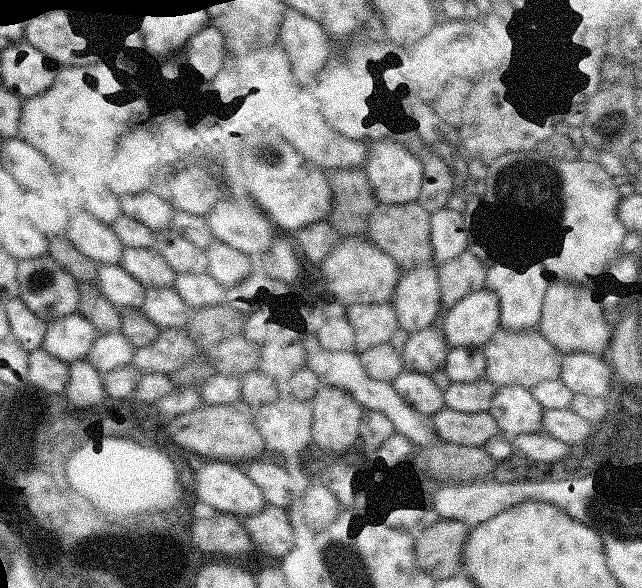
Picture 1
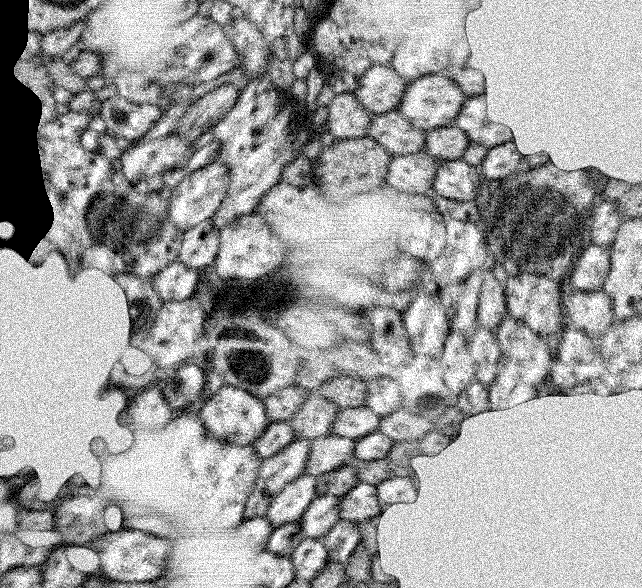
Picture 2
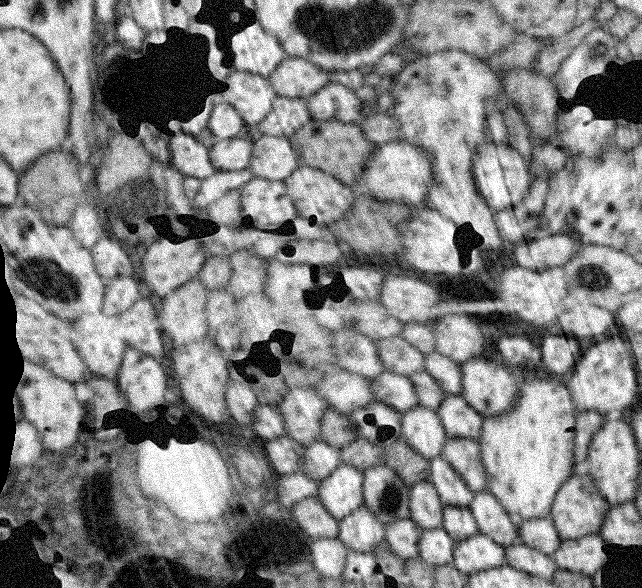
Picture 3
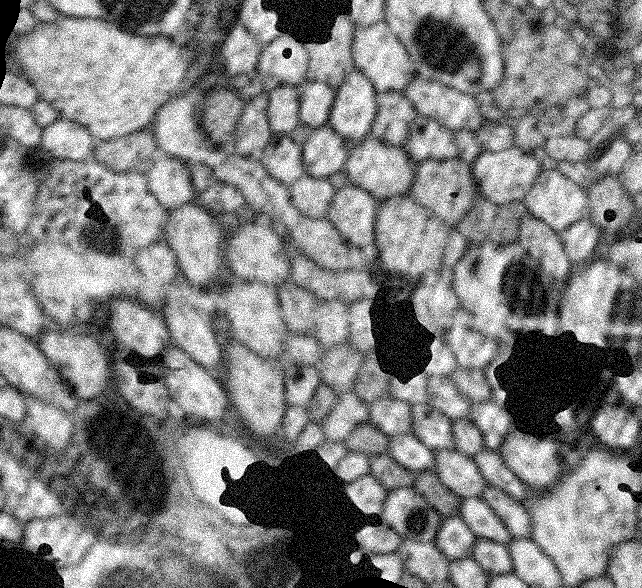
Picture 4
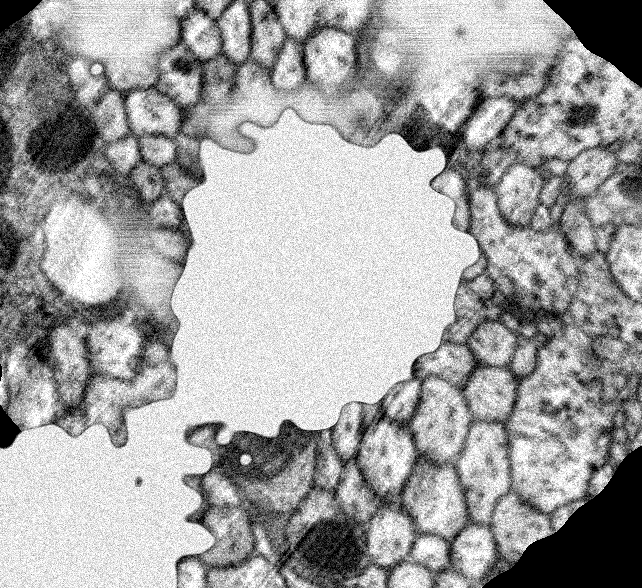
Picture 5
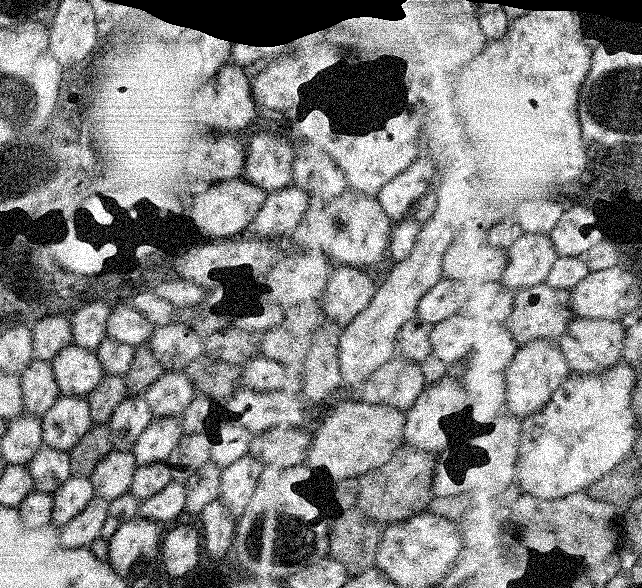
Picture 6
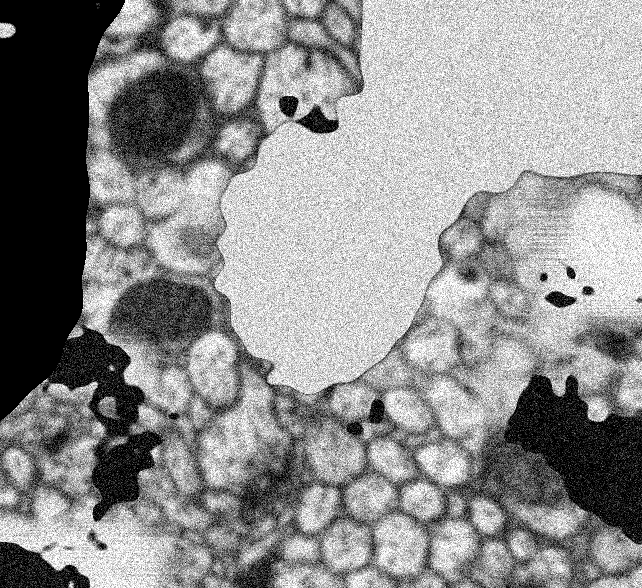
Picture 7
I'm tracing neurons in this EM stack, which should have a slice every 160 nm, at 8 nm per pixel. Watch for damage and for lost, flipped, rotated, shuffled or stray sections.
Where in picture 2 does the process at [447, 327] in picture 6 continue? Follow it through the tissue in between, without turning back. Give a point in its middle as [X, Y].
[456, 179]

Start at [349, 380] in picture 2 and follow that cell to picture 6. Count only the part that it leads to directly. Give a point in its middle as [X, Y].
[192, 452]

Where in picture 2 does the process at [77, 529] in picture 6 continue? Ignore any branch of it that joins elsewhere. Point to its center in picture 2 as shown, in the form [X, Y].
[275, 471]

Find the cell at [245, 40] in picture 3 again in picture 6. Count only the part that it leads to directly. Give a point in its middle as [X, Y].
[536, 372]

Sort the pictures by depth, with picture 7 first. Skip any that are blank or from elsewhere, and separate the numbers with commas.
7, 2, 5, 3, 1, 4, 6

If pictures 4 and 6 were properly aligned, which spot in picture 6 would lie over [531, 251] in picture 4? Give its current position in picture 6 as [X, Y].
[325, 557]

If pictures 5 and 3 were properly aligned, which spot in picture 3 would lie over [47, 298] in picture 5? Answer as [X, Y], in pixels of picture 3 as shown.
[107, 459]

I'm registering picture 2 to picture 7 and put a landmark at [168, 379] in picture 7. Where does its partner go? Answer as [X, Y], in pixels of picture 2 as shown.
[176, 159]

